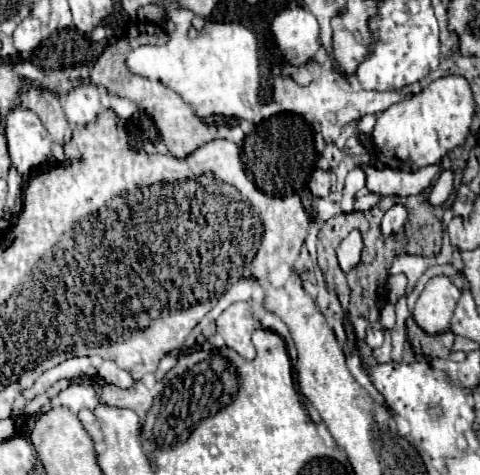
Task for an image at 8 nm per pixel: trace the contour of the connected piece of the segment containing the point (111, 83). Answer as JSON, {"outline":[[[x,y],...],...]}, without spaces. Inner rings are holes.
{"outline":[[[139,19],[131,21],[128,25],[128,31],[100,55],[100,59],[96,61],[96,65],[90,71],[88,81],[106,87],[108,91],[116,93],[118,97],[128,97],[128,99],[136,101],[140,107],[144,107],[150,113],[150,117],[154,119],[168,151],[176,159],[186,159],[192,151],[200,149],[204,143],[210,143],[218,135],[192,111],[192,107],[188,107],[188,103],[184,103],[184,99],[180,99],[180,95],[176,95],[176,91],[168,89],[160,81],[152,83],[152,81],[144,79],[140,75],[134,75],[126,67],[126,57],[128,57],[128,51],[132,51],[132,46],[143,44],[164,45],[166,41],[168,41],[168,33],[164,33],[157,24]]]}

